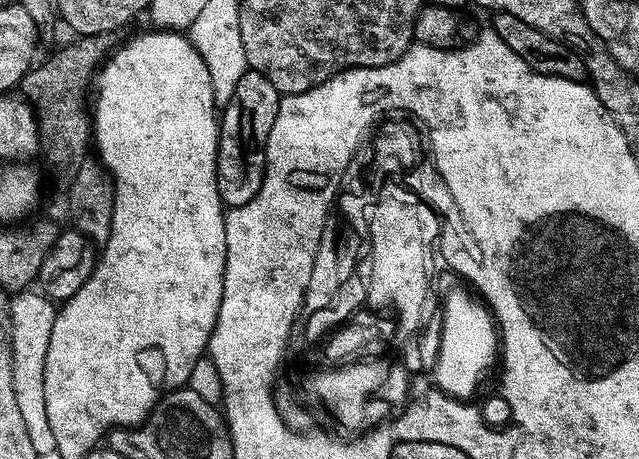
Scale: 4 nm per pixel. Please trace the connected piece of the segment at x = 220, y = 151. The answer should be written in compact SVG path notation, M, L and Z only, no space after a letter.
M247 71L242 78L238 78L238 86L234 86L234 94L231 100L228 101L226 107L223 109L222 115L219 117L218 123L220 126L220 141L216 147L216 185L218 186L218 194L220 195L220 203L224 205L225 209L237 208L246 202L250 202L250 198L254 198L258 194L258 190L264 181L264 146L268 143L268 135L274 126L274 118L280 109L280 101L282 99L281 93L276 91L276 88L267 80L261 72Z

